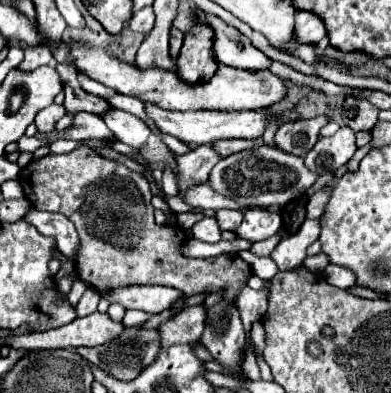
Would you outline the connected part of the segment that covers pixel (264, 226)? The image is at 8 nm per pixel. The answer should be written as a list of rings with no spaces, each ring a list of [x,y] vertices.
[[[249,208],[245,210],[245,218],[235,232],[239,238],[257,242],[273,236],[279,228],[281,228],[281,216],[277,212],[265,208]]]

